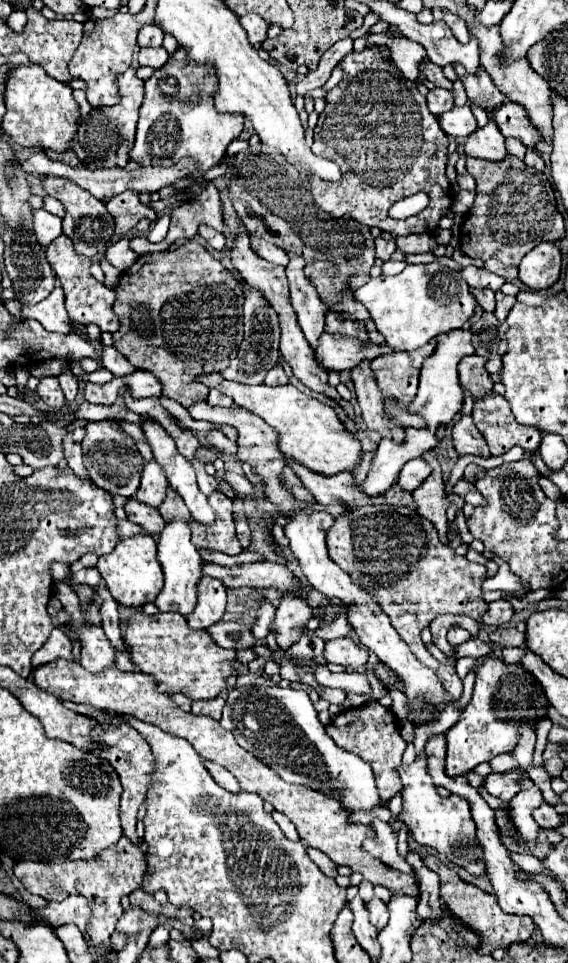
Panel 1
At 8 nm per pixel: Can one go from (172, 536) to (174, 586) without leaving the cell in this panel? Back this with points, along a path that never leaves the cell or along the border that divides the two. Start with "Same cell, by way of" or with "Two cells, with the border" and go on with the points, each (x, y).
Same cell, by way of (173, 561)

